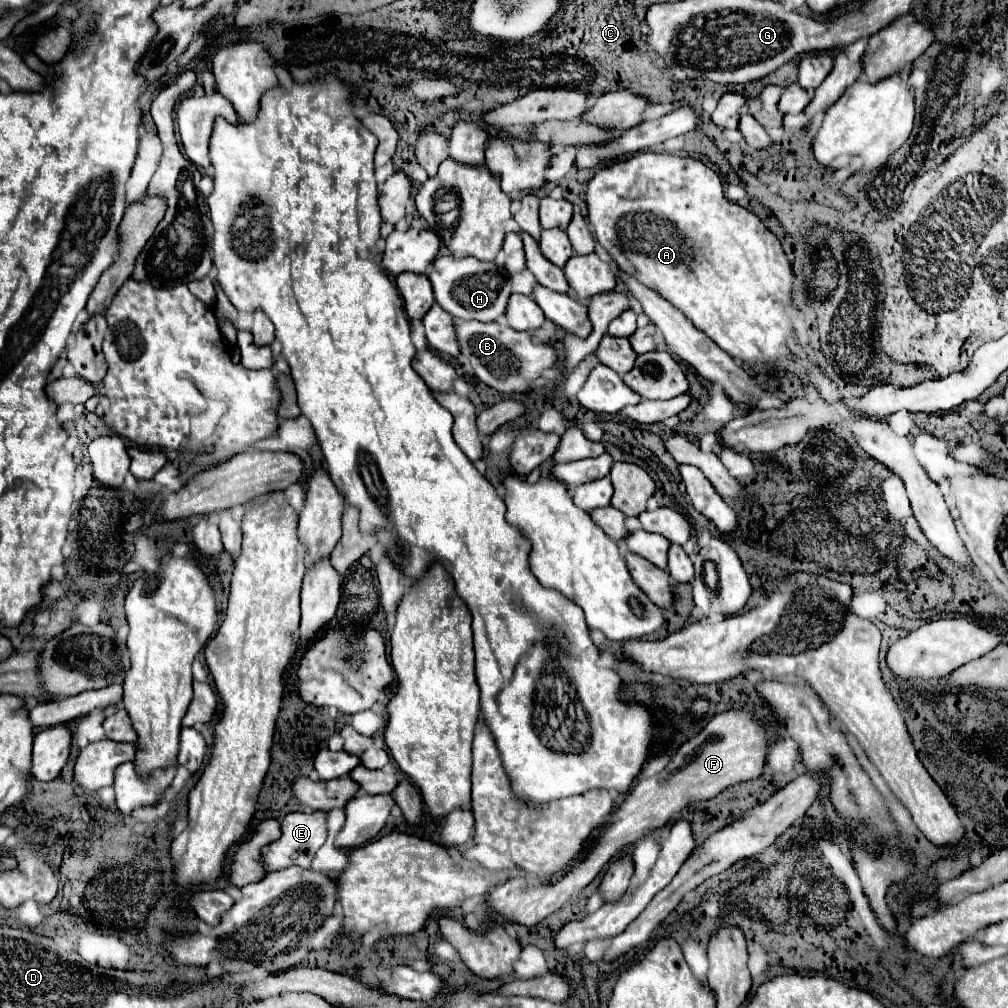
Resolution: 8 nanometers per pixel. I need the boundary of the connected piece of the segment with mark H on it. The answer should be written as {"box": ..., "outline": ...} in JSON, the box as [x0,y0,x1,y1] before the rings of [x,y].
{"box":[429,257,513,321],"outline":[[[439,257],[429,269],[435,301],[453,317],[463,321],[497,321],[505,315],[509,297],[513,293],[511,279],[505,267],[497,269],[493,261],[479,261],[475,257]]]}

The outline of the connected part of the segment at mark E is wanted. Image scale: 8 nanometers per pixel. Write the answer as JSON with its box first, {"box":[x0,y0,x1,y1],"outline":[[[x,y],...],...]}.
{"box":[263,811,327,873],"outline":[[[315,811],[315,813],[289,813],[281,819],[281,837],[277,841],[271,841],[263,849],[263,867],[265,873],[273,873],[291,865],[309,869],[311,861],[317,853],[317,849],[325,843],[327,839],[327,829],[325,829],[325,815]]]}

